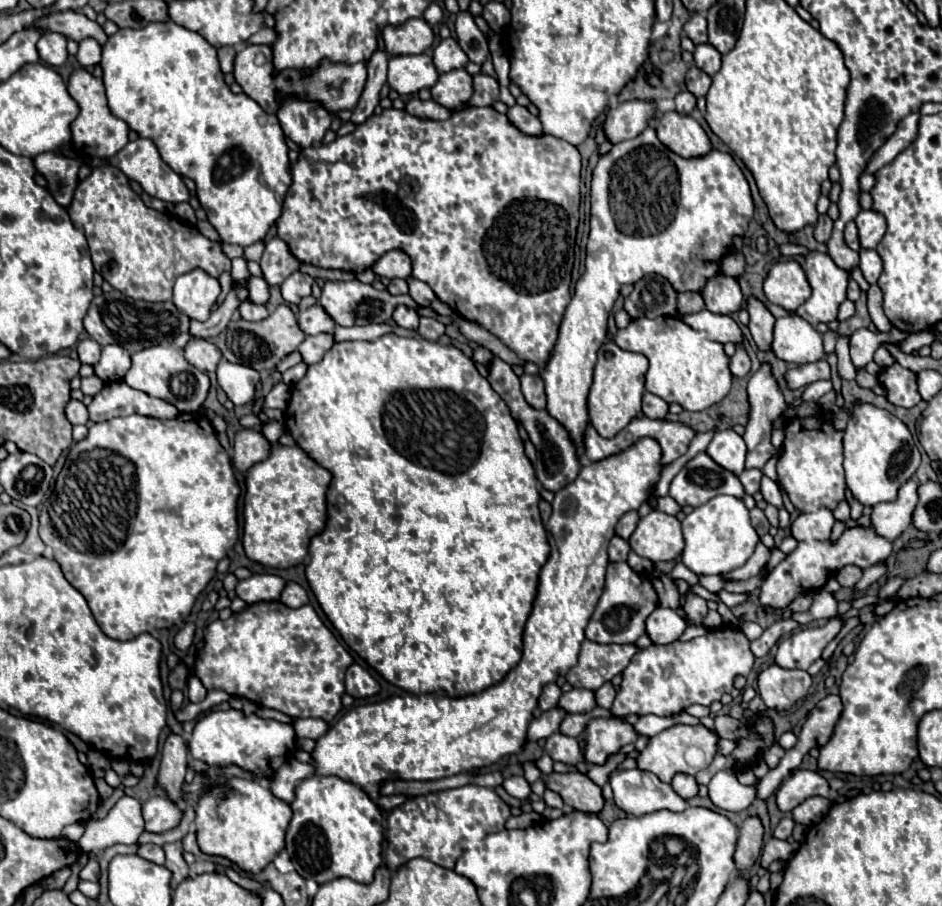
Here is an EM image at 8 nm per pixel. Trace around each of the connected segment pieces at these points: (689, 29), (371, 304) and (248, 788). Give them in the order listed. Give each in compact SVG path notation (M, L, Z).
M693 14L691 20L685 24L685 32L693 40L693 44L707 42L707 20L699 14Z
M353 278L353 280L339 280L339 282L325 282L319 304L337 322L337 326L365 326L365 324L389 322L393 310L399 304L407 304L411 308L413 306L417 308L417 304L413 304L411 296L393 296L387 290L377 290L371 284L363 284L357 278Z
M229 778L225 794L203 794L195 808L197 842L201 852L223 856L247 874L259 874L283 848L291 806L253 780Z

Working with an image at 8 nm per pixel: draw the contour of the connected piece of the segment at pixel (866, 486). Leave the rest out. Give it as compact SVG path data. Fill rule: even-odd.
M859 404L853 408L853 416L845 428L843 448L847 488L863 506L897 500L899 488L915 476L921 464L921 454L909 428L899 418L895 418L887 410L875 408L873 404Z

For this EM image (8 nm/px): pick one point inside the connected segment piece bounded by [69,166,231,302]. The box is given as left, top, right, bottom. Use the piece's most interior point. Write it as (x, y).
(139, 251)

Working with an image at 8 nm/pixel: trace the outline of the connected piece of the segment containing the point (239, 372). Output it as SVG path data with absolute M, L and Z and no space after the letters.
M221 360L217 366L217 382L235 406L241 406L253 400L255 396L253 380L259 380L259 372L249 366L231 364L227 360Z

